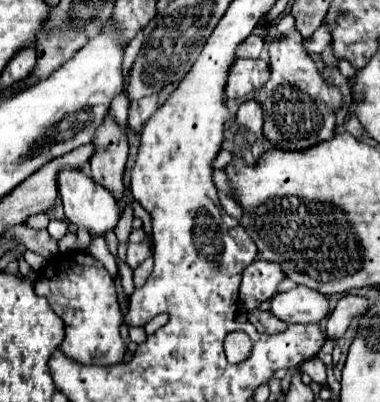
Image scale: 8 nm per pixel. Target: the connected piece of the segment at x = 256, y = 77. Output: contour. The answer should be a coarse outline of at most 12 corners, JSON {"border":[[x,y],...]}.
{"border":[[237,59],[225,95],[243,99],[269,81],[263,59]]}

